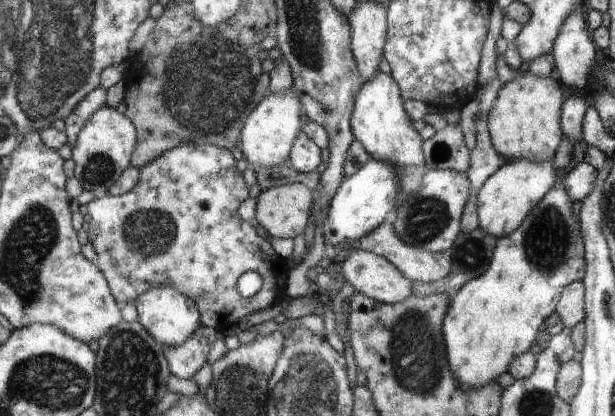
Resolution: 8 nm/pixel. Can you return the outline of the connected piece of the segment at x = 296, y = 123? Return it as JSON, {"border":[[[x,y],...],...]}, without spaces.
{"border":[[[292,87],[286,92],[271,94],[266,97],[250,115],[249,120],[242,129],[242,146],[239,147],[243,159],[249,167],[258,166],[259,168],[274,169],[288,159],[292,143],[296,143],[302,129],[302,119],[304,107],[301,105],[297,91]]]}

